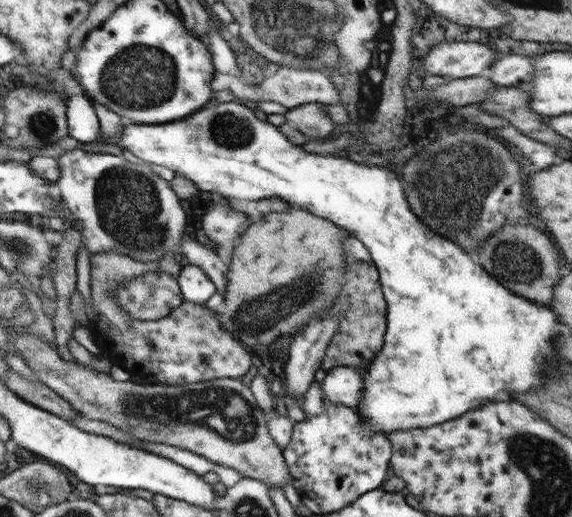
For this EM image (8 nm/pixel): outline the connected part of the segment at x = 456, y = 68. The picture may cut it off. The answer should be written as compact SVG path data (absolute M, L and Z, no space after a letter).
M446 39L429 48L423 57L423 69L439 77L470 78L483 75L501 55L481 43Z

